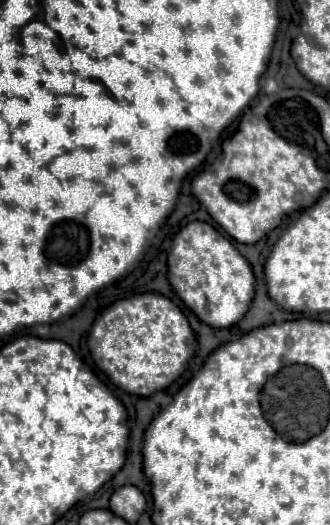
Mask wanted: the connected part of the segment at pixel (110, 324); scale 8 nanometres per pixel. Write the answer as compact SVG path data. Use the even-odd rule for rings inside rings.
M142 293L116 301L100 313L88 337L88 349L98 369L120 389L140 397L150 397L176 381L184 373L188 359L196 353L196 347L198 341L184 313L158 293Z

